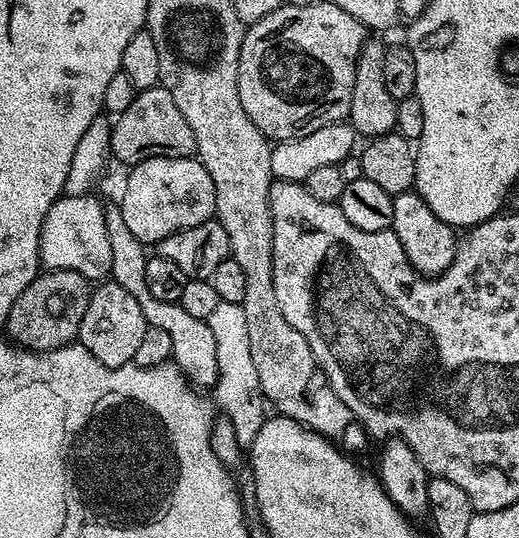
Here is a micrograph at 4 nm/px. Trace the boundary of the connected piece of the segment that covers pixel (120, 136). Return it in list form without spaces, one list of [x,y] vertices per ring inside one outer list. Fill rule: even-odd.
[[[157,87],[139,90],[134,103],[119,113],[112,126],[111,156],[116,161],[120,160],[124,167],[155,157],[197,156],[194,131],[190,131],[186,115],[178,111],[178,103],[174,103],[174,95],[170,95],[168,89]]]

